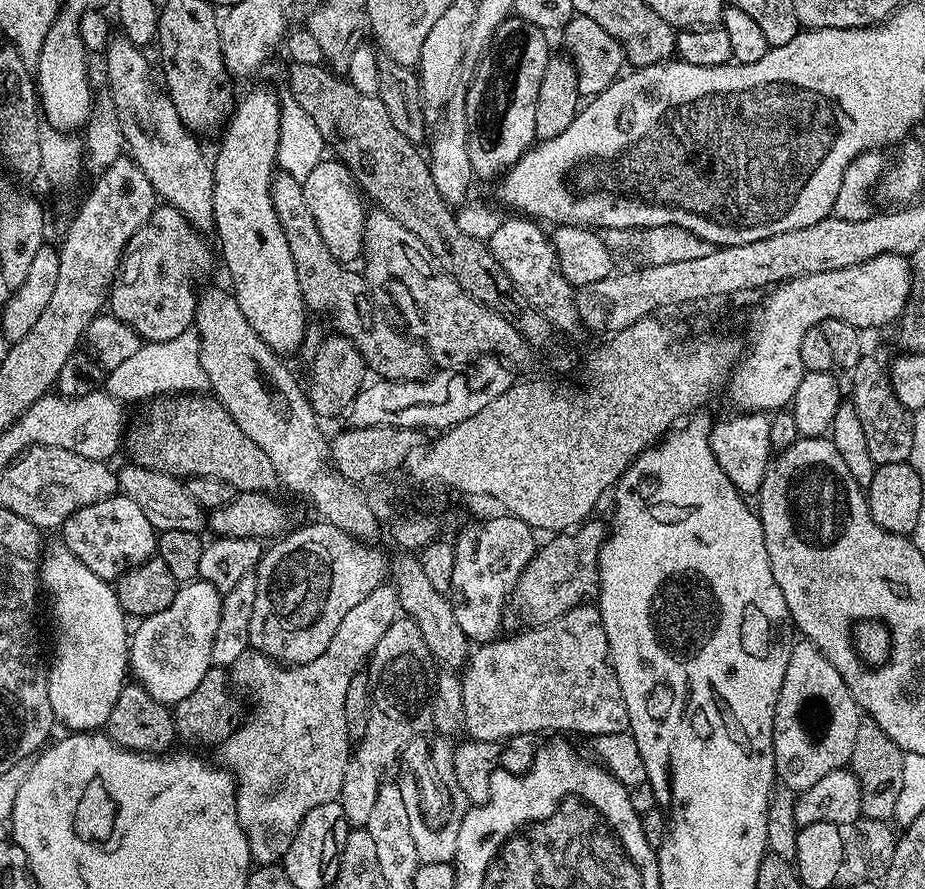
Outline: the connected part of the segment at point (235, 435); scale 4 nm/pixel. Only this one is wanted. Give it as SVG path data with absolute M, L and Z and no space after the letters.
M173 394L160 395L149 403L148 409L129 423L126 428L126 452L130 455L131 463L143 468L153 468L156 472L165 472L177 478L193 476L209 476L222 478L222 482L230 482L237 493L267 492L277 487L278 481L274 474L274 466L270 466L270 458L257 446L250 442L242 430L238 430L238 422L230 418L230 414L220 405L220 401L211 394Z

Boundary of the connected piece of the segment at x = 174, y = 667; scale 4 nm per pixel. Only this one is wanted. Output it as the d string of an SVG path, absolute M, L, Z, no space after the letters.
M197 578L177 587L174 602L170 602L166 610L158 610L158 614L143 617L138 632L130 637L128 662L135 683L141 684L152 698L169 706L175 706L189 697L202 682L208 668L213 667L212 650L218 618L222 618L222 593L210 586L210 582Z

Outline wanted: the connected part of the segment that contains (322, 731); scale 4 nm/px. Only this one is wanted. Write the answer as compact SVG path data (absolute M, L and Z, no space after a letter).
M385 582L370 594L366 594L366 598L362 598L362 602L358 602L358 606L354 606L354 610L350 610L350 614L346 614L346 618L342 618L342 622L339 624L334 638L330 638L330 646L326 646L326 650L322 654L318 654L318 658L314 658L314 662L285 666L270 659L268 656L263 656L261 652L249 650L239 656L227 669L229 681L237 689L240 687L242 691L249 692L252 695L252 704L256 707L252 712L252 717L244 725L241 723L228 736L223 737L222 743L224 745L220 748L220 756L224 759L221 760L223 767L232 773L236 782L236 823L242 826L242 830L246 834L253 865L280 864L284 859L286 850L290 848L290 842L294 840L294 834L298 830L302 818L306 816L308 811L314 806L322 806L326 802L336 800L339 797L342 778L346 772L346 762L350 759L350 741L348 731L346 730L346 686L350 686L350 682L361 671L366 658L371 657L372 651L378 646L382 634L386 634L386 630L397 619L398 601L396 598L396 589L391 583Z

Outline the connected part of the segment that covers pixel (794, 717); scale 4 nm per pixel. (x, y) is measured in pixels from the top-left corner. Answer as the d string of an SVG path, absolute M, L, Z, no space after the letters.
M808 640L793 643L772 727L772 749L779 783L799 794L831 771L843 769L852 758L857 723L856 700L846 682L842 682L842 674L830 666L830 658Z

